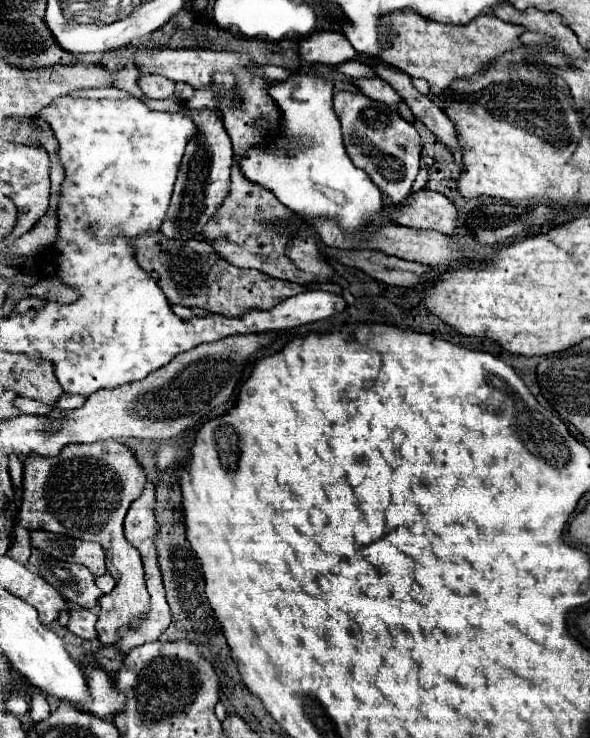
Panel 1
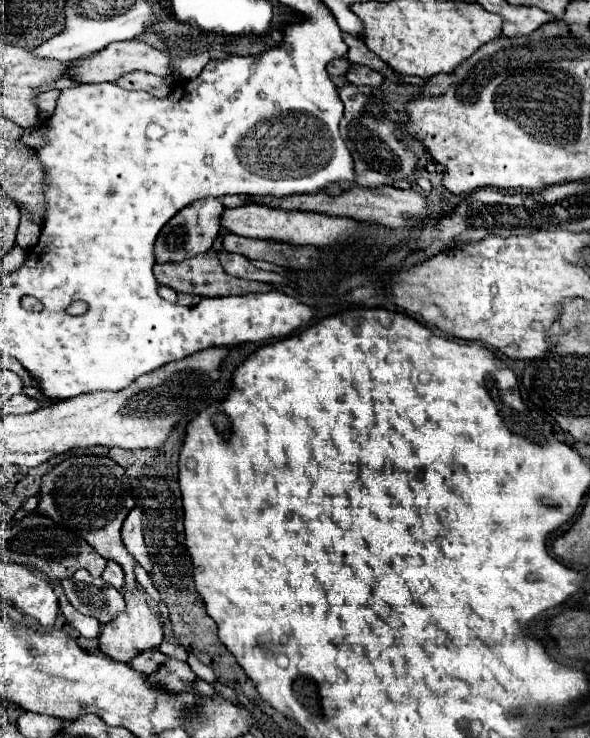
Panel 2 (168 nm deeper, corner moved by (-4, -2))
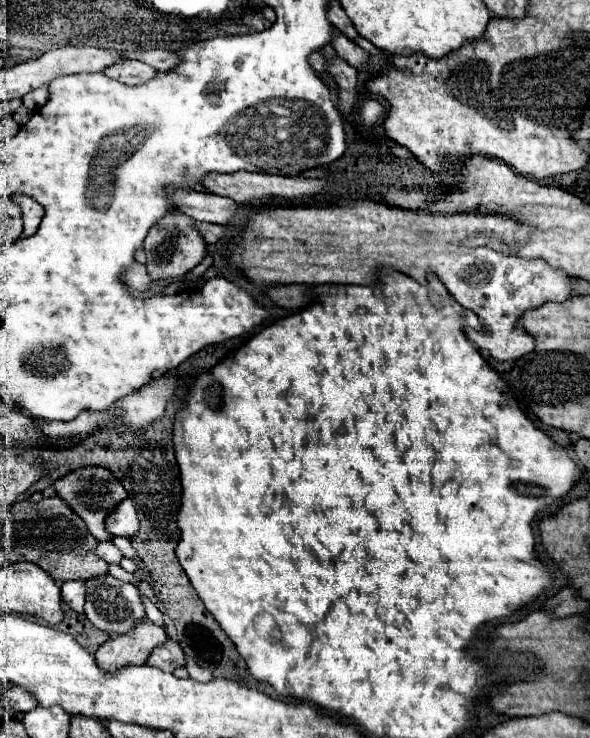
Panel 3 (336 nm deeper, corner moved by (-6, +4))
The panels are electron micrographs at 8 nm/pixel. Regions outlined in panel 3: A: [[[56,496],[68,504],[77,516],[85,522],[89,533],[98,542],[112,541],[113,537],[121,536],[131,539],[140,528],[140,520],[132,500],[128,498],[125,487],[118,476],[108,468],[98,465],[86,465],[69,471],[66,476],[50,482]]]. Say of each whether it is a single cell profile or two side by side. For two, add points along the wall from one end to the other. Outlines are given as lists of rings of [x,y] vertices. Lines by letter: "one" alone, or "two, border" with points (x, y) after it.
A: two, border (127, 498), (123, 499), (115, 507), (106, 520), (106, 529), (113, 536)

